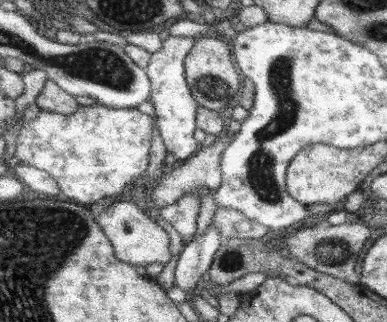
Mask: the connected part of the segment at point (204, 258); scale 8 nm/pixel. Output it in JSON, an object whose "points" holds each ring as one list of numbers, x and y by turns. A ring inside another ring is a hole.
{"points":[[213,224,198,238,184,243,172,270,173,285,182,289,187,296,194,294,192,291,197,280,209,269,212,257,220,244,222,240]]}

